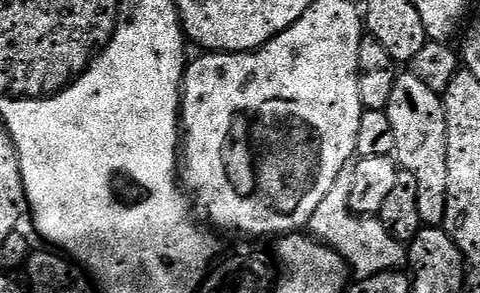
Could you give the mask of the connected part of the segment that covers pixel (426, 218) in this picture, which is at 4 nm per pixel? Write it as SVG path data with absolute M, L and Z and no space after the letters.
M403 72L393 84L386 112L393 124L393 137L397 140L393 157L417 180L417 210L421 212L423 226L439 226L445 216L449 188L447 129L442 97L415 74Z

